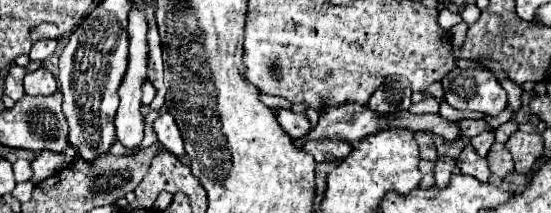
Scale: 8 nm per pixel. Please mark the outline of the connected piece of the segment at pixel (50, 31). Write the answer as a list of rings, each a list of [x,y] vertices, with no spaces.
[[[41,23],[37,27],[31,29],[31,41],[39,41],[39,39],[57,39],[59,37],[59,31],[53,23]]]

